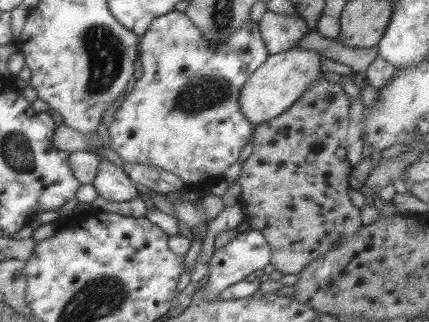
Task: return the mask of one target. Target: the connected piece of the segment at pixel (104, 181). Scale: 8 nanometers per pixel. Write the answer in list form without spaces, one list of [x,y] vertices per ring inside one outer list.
[[[100,146],[87,147],[87,151],[97,154],[98,161],[100,161],[97,174],[90,185],[93,185],[102,201],[117,204],[131,199],[145,200],[147,195],[138,192],[137,185],[127,178],[122,169],[105,159],[99,151]]]

